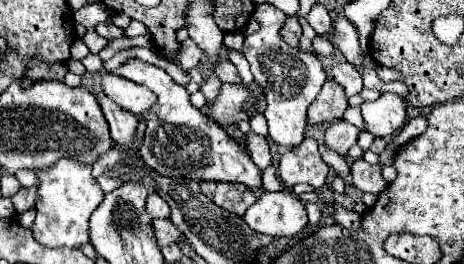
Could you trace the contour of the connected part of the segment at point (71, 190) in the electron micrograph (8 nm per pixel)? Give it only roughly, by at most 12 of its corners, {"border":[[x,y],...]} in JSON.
{"border":[[61,159],[37,171],[33,237],[45,247],[89,241],[103,201],[91,167]]}

